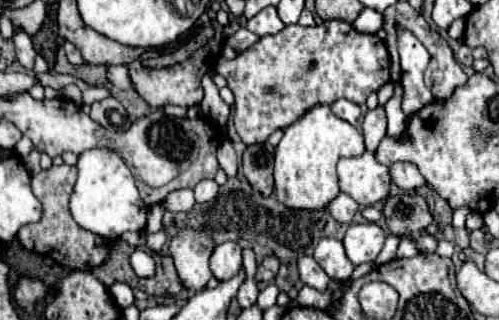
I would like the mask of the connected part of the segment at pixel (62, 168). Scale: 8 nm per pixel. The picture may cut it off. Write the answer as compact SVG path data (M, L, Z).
M62 163L58 167L52 165L50 169L40 171L38 175L32 175L32 191L42 203L44 217L34 225L20 227L18 237L26 249L34 249L36 253L48 255L66 269L90 271L94 267L100 267L110 257L112 243L102 239L100 235L94 235L94 233L78 227L78 223L72 219L70 209L68 209L68 199L74 189L74 183L76 183L76 173L78 173L76 167Z

